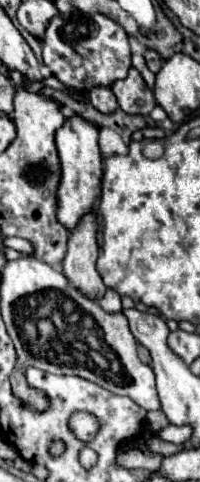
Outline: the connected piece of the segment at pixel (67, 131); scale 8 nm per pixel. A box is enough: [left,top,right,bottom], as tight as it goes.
[56,115,102,231]

